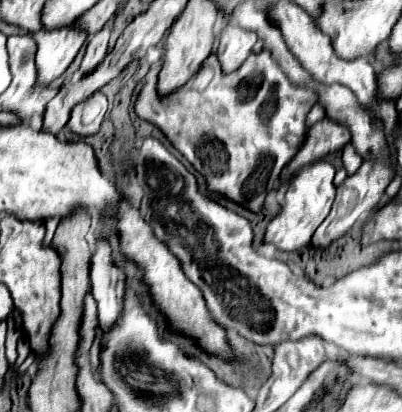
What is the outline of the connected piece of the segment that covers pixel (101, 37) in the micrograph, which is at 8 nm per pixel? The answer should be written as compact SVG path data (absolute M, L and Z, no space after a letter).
M108 21L106 27L100 33L90 37L90 43L86 47L84 59L80 63L80 75L90 75L90 71L94 71L94 67L98 67L98 63L102 63L102 59L106 55L106 47L108 47L110 27L112 27L112 21Z

